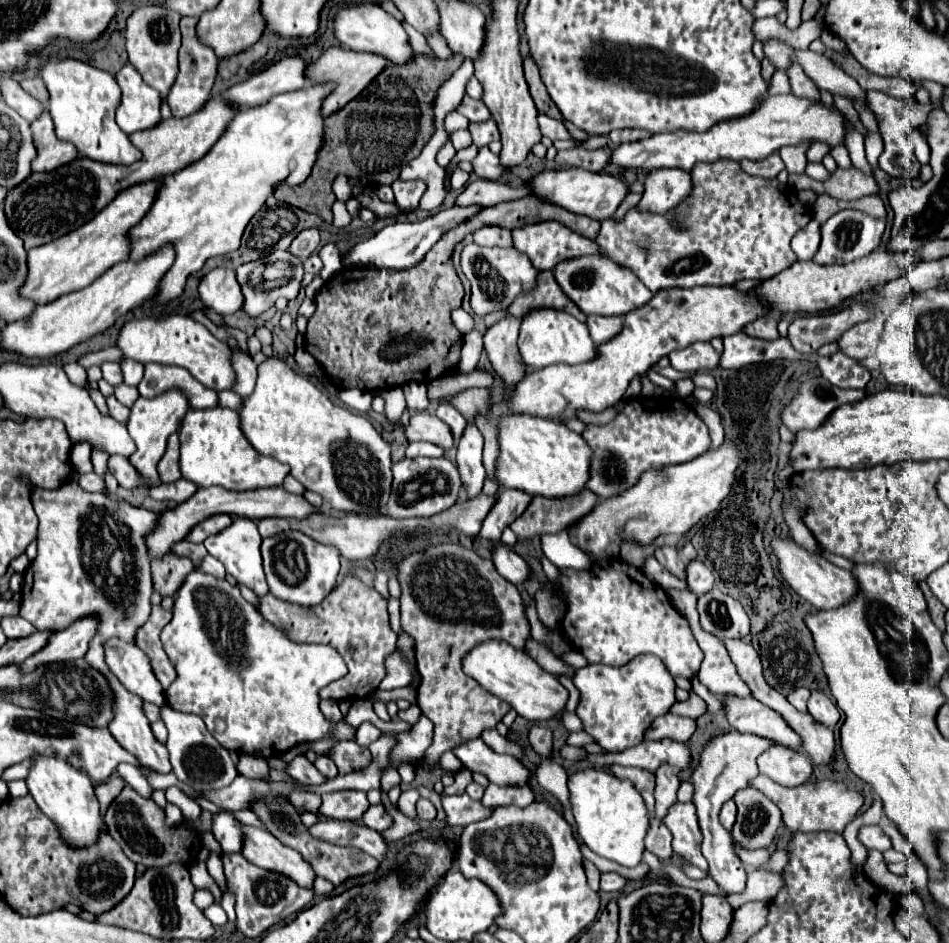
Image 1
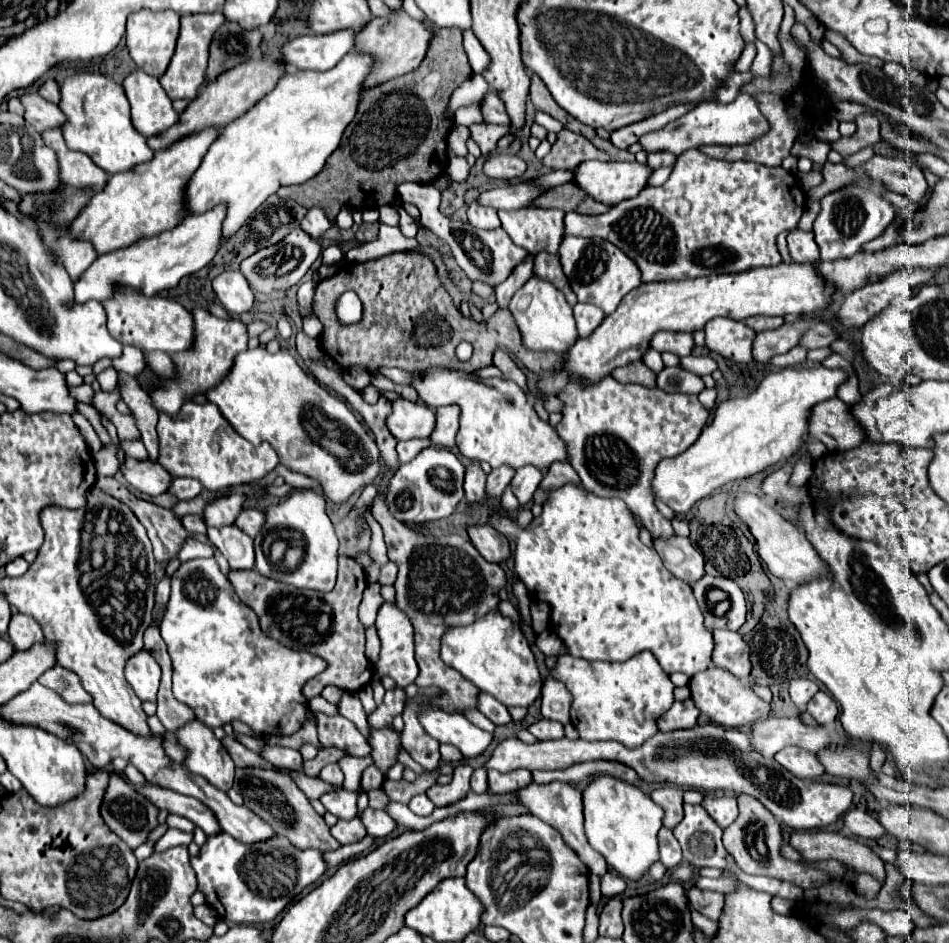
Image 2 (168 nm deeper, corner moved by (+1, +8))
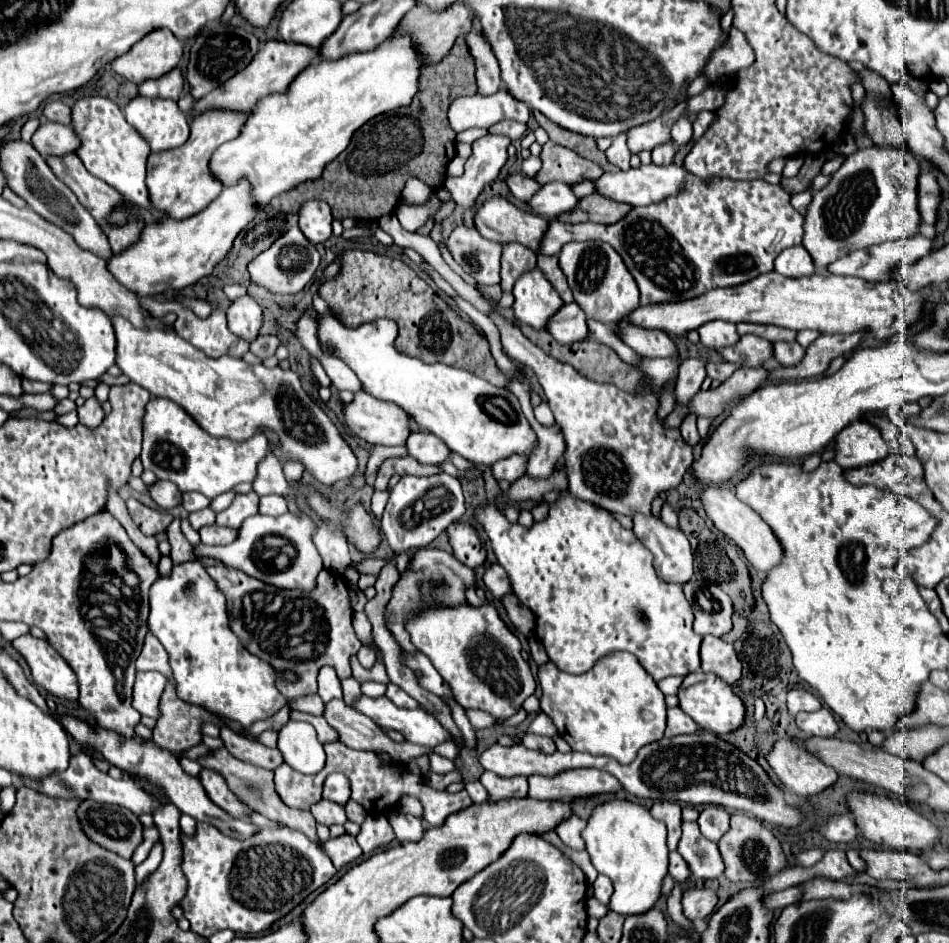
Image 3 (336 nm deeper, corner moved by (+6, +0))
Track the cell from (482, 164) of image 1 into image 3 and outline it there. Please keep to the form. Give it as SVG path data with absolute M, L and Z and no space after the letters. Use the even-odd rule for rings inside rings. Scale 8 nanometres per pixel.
M510 175L506 179L506 183L508 183L510 191L514 193L514 197L518 197L522 201L530 201L540 189L540 183L536 179L526 177L526 175Z

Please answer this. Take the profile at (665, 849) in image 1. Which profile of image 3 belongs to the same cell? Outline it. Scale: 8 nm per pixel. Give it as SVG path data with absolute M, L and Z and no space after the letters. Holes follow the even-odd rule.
M670 853L670 875L680 881L680 883L686 883L690 879L690 869L686 865L686 861L682 859L680 853Z

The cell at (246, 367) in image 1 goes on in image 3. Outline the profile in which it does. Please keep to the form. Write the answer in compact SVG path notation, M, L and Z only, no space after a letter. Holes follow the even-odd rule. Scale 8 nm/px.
M138 297L141 306L148 310L153 317L162 317L170 312L176 313L176 315L178 315L176 325L174 325L174 327L176 327L176 333L178 333L180 337L184 337L186 341L190 341L196 349L202 349L208 357L214 357L214 359L222 357L222 355L242 357L242 355L248 351L246 341L242 341L238 335L234 335L234 333L228 329L226 313L224 313L222 309L218 309L218 307L212 309L210 317L206 317L206 319L198 319L190 309L186 309L186 307L182 307L182 305L178 305L178 303L172 303L172 301L160 302L151 297Z

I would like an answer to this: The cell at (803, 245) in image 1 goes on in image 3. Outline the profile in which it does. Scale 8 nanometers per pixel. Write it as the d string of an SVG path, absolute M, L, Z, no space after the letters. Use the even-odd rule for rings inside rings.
M798 245L798 247L790 247L778 255L774 271L782 273L784 277L796 279L796 277L808 277L816 269L814 269L810 253L806 253L806 249L802 249L802 245Z

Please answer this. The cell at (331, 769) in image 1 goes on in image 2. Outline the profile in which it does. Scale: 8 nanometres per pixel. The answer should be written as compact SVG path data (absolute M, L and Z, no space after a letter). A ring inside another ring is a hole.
M331 763L331 765L325 765L319 773L319 777L327 783L333 783L333 785L341 785L343 783L343 771L339 769L337 763Z

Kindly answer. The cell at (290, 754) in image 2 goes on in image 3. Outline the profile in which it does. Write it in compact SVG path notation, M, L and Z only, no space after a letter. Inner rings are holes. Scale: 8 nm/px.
M228 727L220 729L220 739L222 739L224 747L228 749L228 753L240 761L246 761L246 763L270 769L270 771L274 771L280 763L284 763L282 753L278 753L278 749L270 749L258 741L240 737L234 731L230 731Z

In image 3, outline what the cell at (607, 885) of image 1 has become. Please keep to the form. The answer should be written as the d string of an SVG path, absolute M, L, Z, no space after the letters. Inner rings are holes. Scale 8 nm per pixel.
M598 875L598 879L592 883L592 887L594 887L594 897L596 897L600 903L608 905L608 901L610 901L610 897L612 897L612 885L610 885L610 879Z

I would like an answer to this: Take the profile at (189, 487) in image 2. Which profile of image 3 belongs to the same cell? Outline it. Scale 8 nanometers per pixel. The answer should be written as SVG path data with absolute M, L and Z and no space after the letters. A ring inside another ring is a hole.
M186 493L186 495L184 495L184 501L182 501L182 507L184 507L188 513L206 509L208 505L210 505L210 499L201 493Z

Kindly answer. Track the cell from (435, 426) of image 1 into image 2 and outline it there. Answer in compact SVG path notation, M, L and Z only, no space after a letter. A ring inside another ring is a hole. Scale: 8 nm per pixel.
M397 399L391 417L387 417L387 427L397 439L429 437L435 431L435 413L425 403Z

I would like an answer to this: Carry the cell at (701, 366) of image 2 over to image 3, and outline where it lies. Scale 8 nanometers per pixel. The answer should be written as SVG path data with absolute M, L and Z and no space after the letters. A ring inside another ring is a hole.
M708 363L706 371L708 371L708 377L718 379L718 381L726 381L740 367L742 365L738 365L738 363Z

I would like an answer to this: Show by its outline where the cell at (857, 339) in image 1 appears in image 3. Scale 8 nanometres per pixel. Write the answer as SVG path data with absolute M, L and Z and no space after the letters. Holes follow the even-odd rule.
M778 341L778 343L772 343L772 357L774 357L780 365L794 365L794 363L802 361L802 357L804 357L804 347L798 345L798 343Z

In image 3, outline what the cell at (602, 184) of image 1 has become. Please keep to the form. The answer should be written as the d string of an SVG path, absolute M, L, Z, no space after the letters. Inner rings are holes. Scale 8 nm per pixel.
M640 165L638 169L630 169L630 171L618 171L618 173L604 173L598 181L596 181L596 189L598 193L614 199L614 201L622 201L628 205L650 205L650 203L660 203L662 199L668 199L672 195L678 195L684 185L686 185L686 169L678 167L678 165L668 165L668 167L658 167L658 165Z

